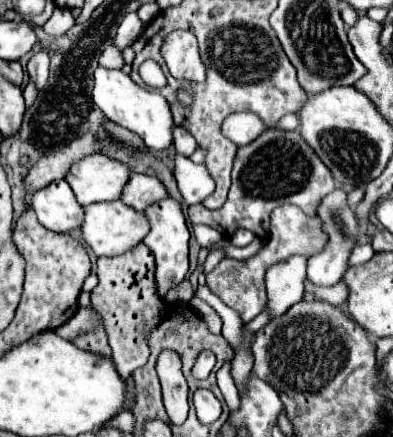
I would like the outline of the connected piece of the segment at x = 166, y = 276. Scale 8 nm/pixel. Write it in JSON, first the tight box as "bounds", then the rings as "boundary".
{"bounds":[144,198,188,298],"boundary":[[[166,198],[160,200],[156,204],[152,204],[146,210],[148,222],[150,222],[150,234],[148,238],[144,238],[144,244],[152,250],[154,258],[156,258],[156,292],[160,298],[164,298],[164,294],[170,290],[170,286],[178,286],[186,274],[188,274],[188,226],[186,226],[186,218],[182,214],[182,208],[176,200]]]}

